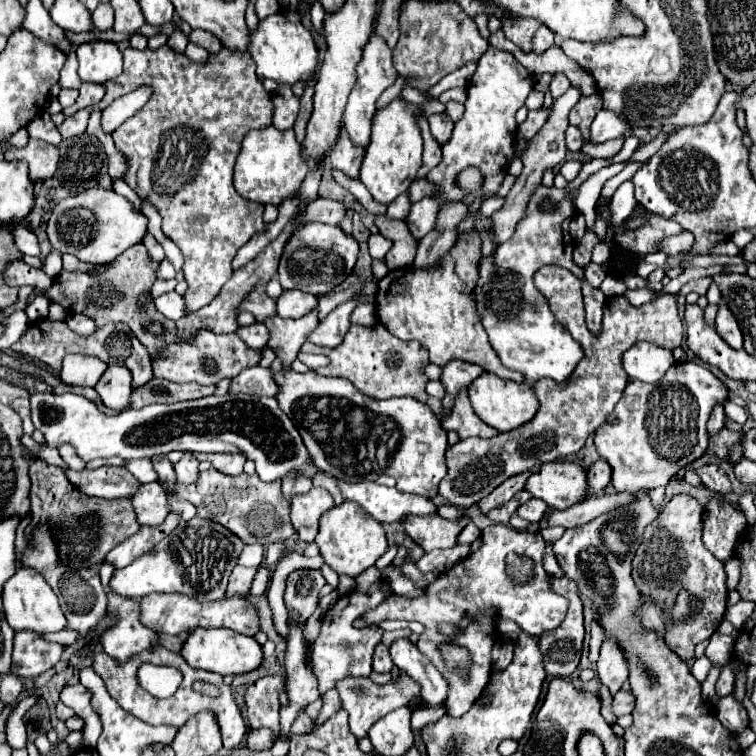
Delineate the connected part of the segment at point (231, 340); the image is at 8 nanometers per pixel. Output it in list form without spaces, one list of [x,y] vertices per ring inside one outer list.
[[[200,328],[192,340],[178,336],[174,342],[160,348],[152,360],[154,376],[172,382],[198,382],[202,386],[218,384],[224,378],[234,378],[248,366],[258,366],[262,360],[262,350],[248,348],[236,334],[214,334],[212,330]]]

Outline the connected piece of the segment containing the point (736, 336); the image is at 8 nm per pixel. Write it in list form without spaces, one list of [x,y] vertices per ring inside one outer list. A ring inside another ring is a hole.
[[[724,302],[720,304],[718,316],[716,316],[716,330],[718,334],[736,350],[742,348],[742,332],[738,328],[736,318],[732,316],[732,312],[728,310],[728,306],[724,306]]]

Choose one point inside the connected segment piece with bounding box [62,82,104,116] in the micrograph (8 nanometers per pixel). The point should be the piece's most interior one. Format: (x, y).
(90, 94)

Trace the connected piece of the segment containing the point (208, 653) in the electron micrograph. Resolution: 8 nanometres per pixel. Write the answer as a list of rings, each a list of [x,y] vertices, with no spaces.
[[[192,630],[182,648],[182,656],[192,668],[218,672],[222,676],[246,674],[262,664],[262,646],[256,642],[256,638],[234,634],[232,630]]]

